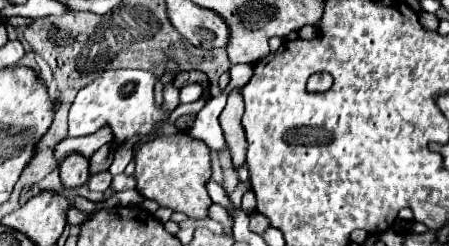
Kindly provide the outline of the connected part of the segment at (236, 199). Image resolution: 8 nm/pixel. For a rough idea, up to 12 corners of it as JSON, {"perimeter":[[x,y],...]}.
{"perimeter":[[250,181],[238,183],[229,195],[234,207],[241,207],[243,195],[250,191]]}

